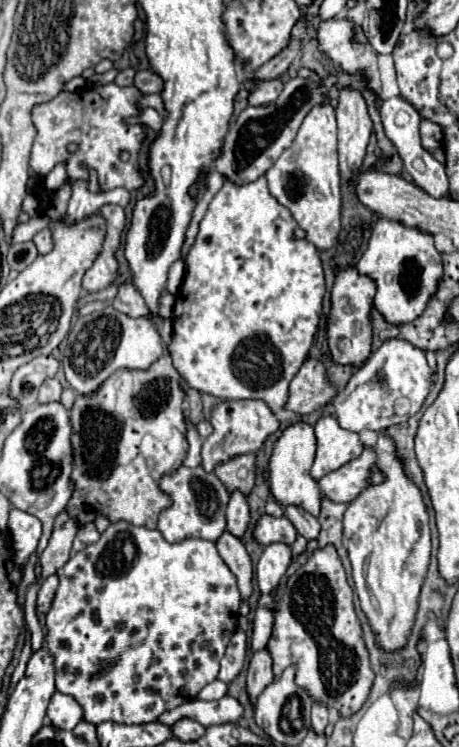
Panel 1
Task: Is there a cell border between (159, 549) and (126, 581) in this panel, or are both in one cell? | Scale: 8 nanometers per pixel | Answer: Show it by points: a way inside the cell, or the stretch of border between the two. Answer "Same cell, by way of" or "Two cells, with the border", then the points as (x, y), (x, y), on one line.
Same cell, by way of (156, 561), (139, 569)

